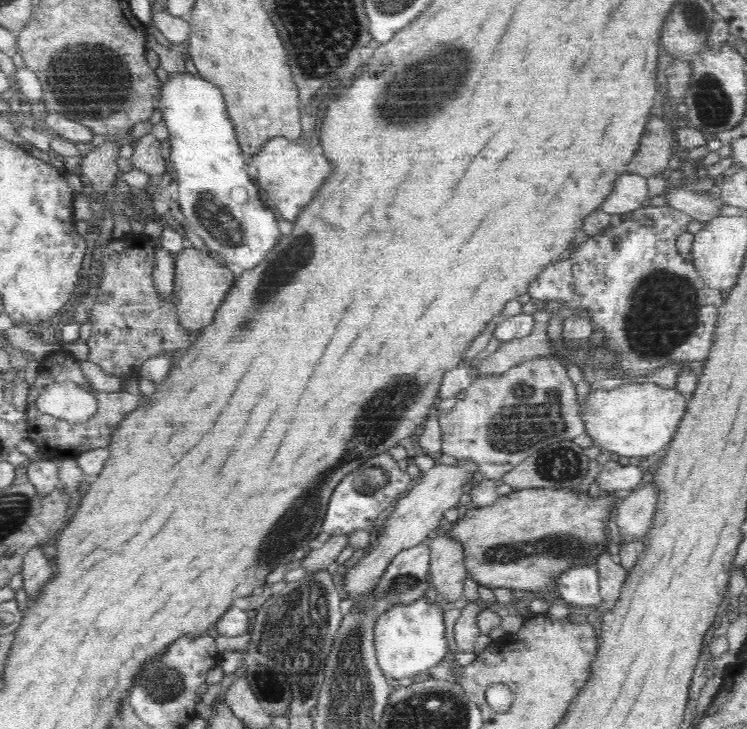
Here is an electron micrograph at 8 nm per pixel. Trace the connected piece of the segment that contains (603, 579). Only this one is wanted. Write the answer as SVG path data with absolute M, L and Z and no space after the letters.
M608 547L606 552L600 554L595 565L599 574L601 598L611 604L619 599L622 585L629 573L620 564L620 560L612 559Z

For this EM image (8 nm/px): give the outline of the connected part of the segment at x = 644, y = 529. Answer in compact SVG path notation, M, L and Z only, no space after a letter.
M654 483L632 489L632 492L616 504L616 524L622 535L622 542L641 540L650 530L656 512L657 492Z

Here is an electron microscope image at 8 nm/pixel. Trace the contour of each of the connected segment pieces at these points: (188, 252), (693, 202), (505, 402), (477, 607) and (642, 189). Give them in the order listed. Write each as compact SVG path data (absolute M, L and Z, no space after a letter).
M194 247L181 250L176 256L176 270L173 278L173 298L179 323L190 333L197 334L208 326L215 317L220 303L232 288L238 276L233 267L226 267L215 256Z
M674 177L669 183L673 183L673 187L665 195L668 205L681 213L686 214L693 220L700 222L708 222L709 219L720 216L720 208L724 206L721 192L717 188L713 188L708 193L691 192L684 190L680 186L677 177Z
M538 357L526 360L510 367L502 374L474 378L472 384L464 390L464 398L458 398L452 410L437 412L435 418L438 419L442 433L439 455L454 456L456 460L471 459L476 466L479 466L479 471L484 474L484 478L500 481L506 472L516 468L528 456L584 434L585 426L579 410L575 385L568 377L566 367L558 359Z
M462 602L462 613L454 626L454 640L457 652L472 652L478 637L482 634L478 627L478 616L485 605L481 602Z
M624 172L614 182L613 190L599 206L602 212L619 214L623 217L633 215L648 197L648 184L645 177L632 172Z

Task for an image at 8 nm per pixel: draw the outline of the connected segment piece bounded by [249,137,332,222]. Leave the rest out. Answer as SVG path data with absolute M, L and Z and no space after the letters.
M275 137L267 142L262 152L256 154L255 157L249 158L250 167L255 167L258 171L258 174L256 174L256 183L258 183L262 193L264 193L264 197L266 196L266 200L268 200L268 202L264 202L264 205L266 207L274 206L274 208L282 214L282 218L290 222L296 220L298 214L302 212L302 208L314 198L314 194L316 194L316 190L320 188L320 184L322 184L322 182L330 176L330 172L332 172L332 166L330 166L330 162L328 162L324 156L312 154L310 150L304 150L304 148L306 148L306 146L300 146L299 141Z

